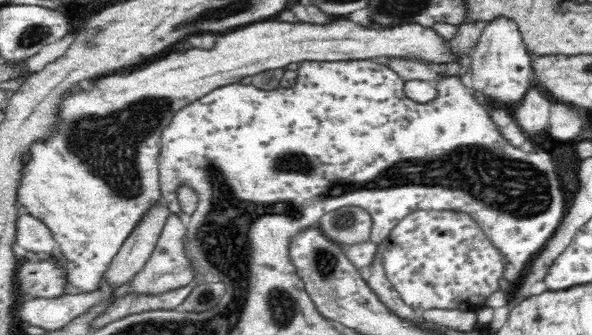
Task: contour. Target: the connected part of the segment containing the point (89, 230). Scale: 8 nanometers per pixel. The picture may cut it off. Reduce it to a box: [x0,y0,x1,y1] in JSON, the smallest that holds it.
[18,20,460,293]

